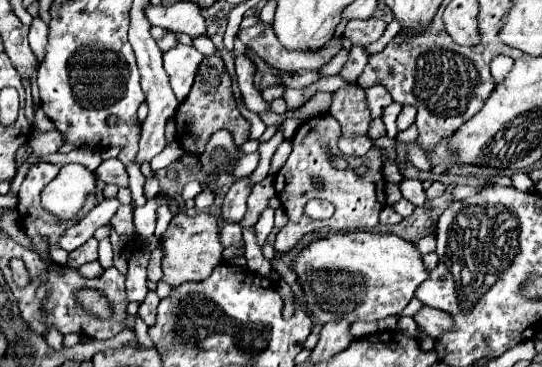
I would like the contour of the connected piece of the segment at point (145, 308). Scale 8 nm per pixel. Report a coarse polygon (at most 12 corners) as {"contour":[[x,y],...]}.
{"contour":[[147,293],[147,299],[139,307],[139,315],[145,325],[155,323],[155,311],[159,295]]}

